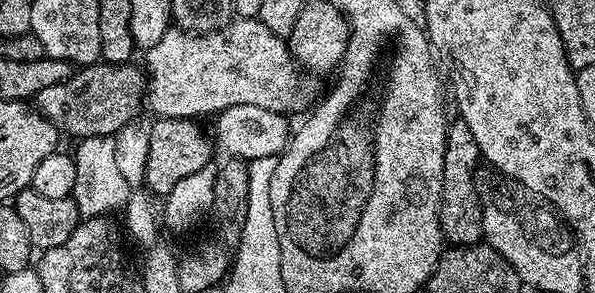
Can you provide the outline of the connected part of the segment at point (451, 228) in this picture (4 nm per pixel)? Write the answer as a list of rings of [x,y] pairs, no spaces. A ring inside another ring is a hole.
[[[461,120],[452,121],[447,128],[447,147],[439,205],[439,227],[444,239],[451,246],[477,246],[484,241],[483,200],[480,187],[475,187],[474,170],[478,166],[481,166],[481,157],[477,140],[473,140],[473,132],[469,132],[469,124]]]

